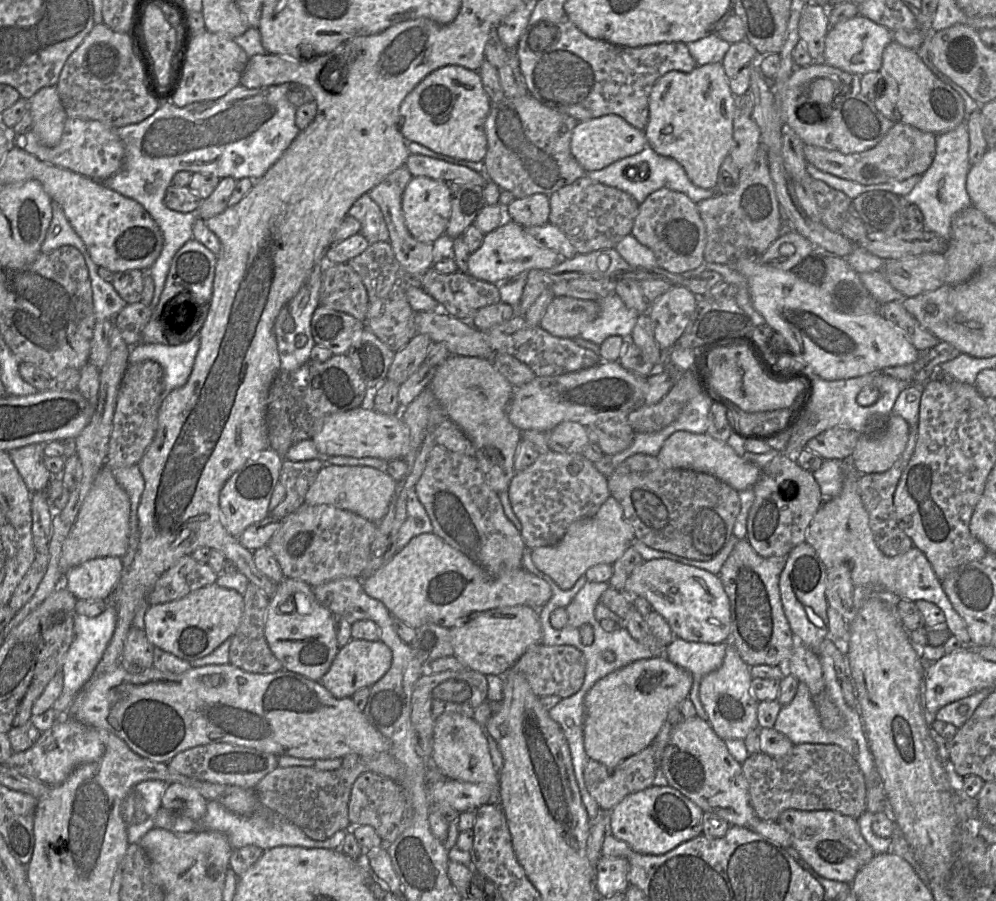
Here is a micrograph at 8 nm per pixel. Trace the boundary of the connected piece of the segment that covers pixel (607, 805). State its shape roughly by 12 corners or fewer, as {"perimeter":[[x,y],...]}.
{"perimeter":[[650,744],[615,767],[589,759],[584,779],[602,810],[652,786]]}

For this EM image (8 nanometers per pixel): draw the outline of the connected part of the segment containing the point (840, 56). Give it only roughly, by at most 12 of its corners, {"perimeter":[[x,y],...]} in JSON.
{"perimeter":[[858,14],[829,28],[822,61],[879,71],[889,29]]}

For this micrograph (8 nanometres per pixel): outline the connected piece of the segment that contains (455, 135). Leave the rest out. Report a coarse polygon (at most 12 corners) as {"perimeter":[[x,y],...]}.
{"perimeter":[[447,65],[403,100],[402,136],[484,161],[492,103],[477,71]]}

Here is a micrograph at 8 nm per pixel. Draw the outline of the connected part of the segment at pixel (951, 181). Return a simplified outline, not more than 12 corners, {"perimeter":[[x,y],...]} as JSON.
{"perimeter":[[966,120],[936,134],[930,167],[905,199],[948,240],[971,206]]}

